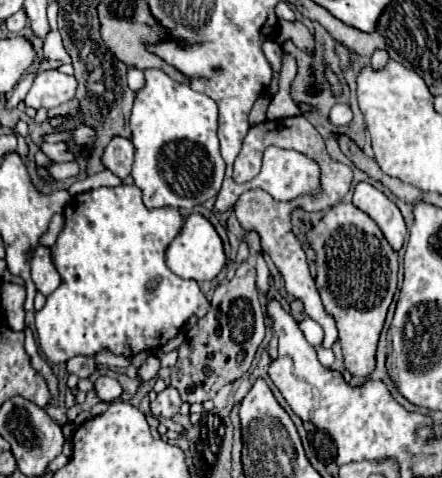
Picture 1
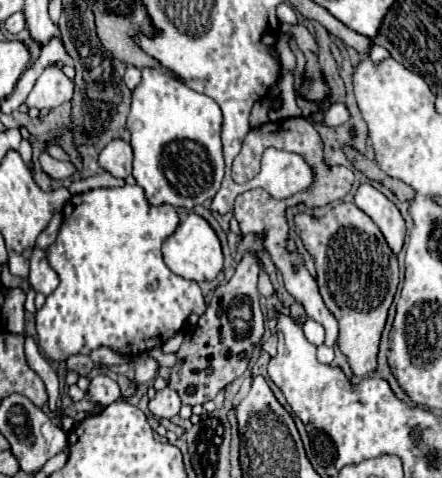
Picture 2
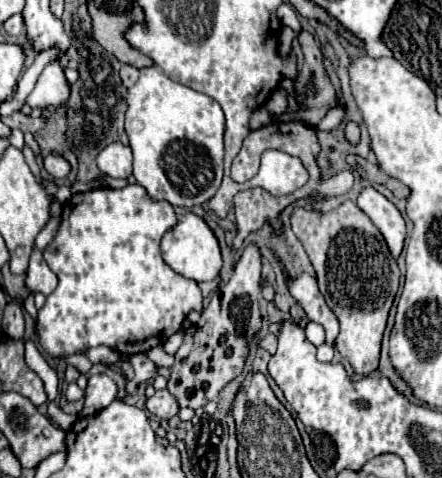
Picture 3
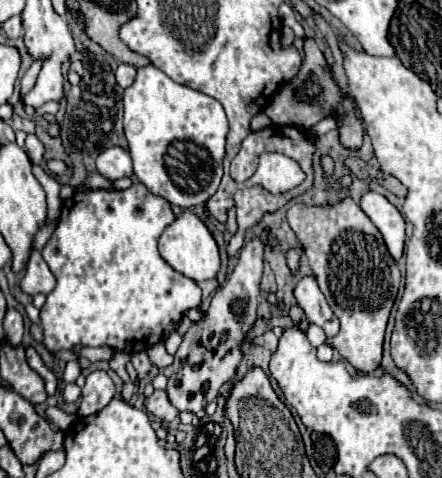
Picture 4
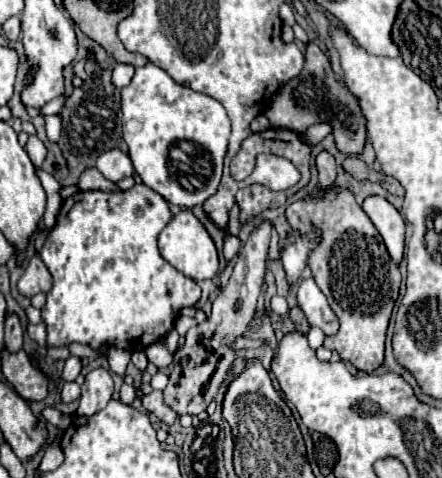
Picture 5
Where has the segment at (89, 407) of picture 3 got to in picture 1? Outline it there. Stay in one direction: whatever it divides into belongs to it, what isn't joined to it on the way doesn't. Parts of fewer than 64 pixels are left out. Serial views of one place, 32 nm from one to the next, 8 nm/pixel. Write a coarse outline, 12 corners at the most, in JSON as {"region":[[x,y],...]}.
{"region":[[108,376],[96,380],[100,400],[112,402],[122,396],[120,382]]}

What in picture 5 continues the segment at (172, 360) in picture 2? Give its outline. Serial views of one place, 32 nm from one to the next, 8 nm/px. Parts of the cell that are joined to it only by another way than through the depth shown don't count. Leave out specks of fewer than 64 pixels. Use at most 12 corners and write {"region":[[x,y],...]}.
{"region":[[164,344],[146,348],[146,356],[158,368],[172,364]]}

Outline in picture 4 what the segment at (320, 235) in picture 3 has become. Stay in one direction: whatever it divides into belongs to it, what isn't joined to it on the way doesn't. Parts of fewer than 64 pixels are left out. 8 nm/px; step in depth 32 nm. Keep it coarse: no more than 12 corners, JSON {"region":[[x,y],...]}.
{"region":[[352,198],[294,204],[340,320],[330,346],[358,372],[380,366],[400,270]]}

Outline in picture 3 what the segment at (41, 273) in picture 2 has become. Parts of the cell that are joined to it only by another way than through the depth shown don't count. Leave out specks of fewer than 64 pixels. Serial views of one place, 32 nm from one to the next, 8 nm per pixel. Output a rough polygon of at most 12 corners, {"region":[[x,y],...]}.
{"region":[[34,248],[26,286],[48,296],[58,286],[44,254]]}

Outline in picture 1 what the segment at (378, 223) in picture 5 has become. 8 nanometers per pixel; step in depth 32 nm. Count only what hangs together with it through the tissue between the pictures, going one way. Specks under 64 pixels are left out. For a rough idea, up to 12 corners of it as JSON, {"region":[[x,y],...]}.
{"region":[[358,182],[352,204],[366,212],[394,250],[406,224],[398,206],[368,182]]}

